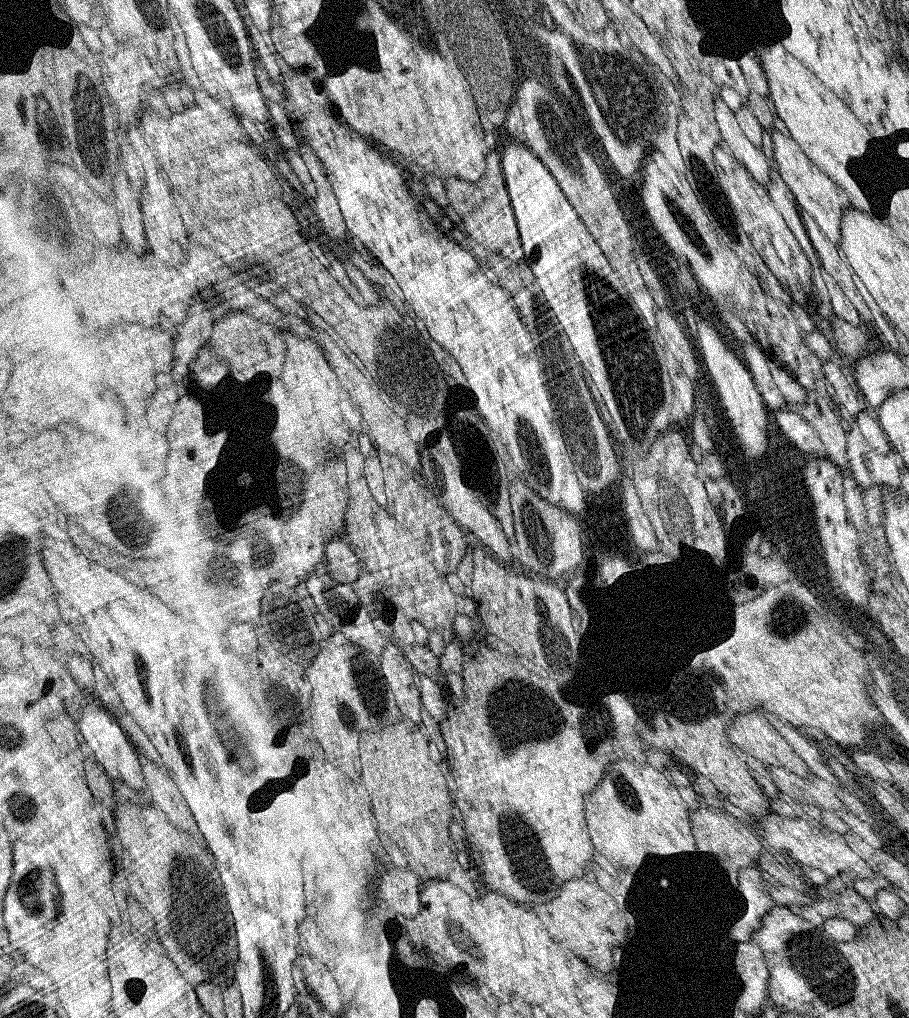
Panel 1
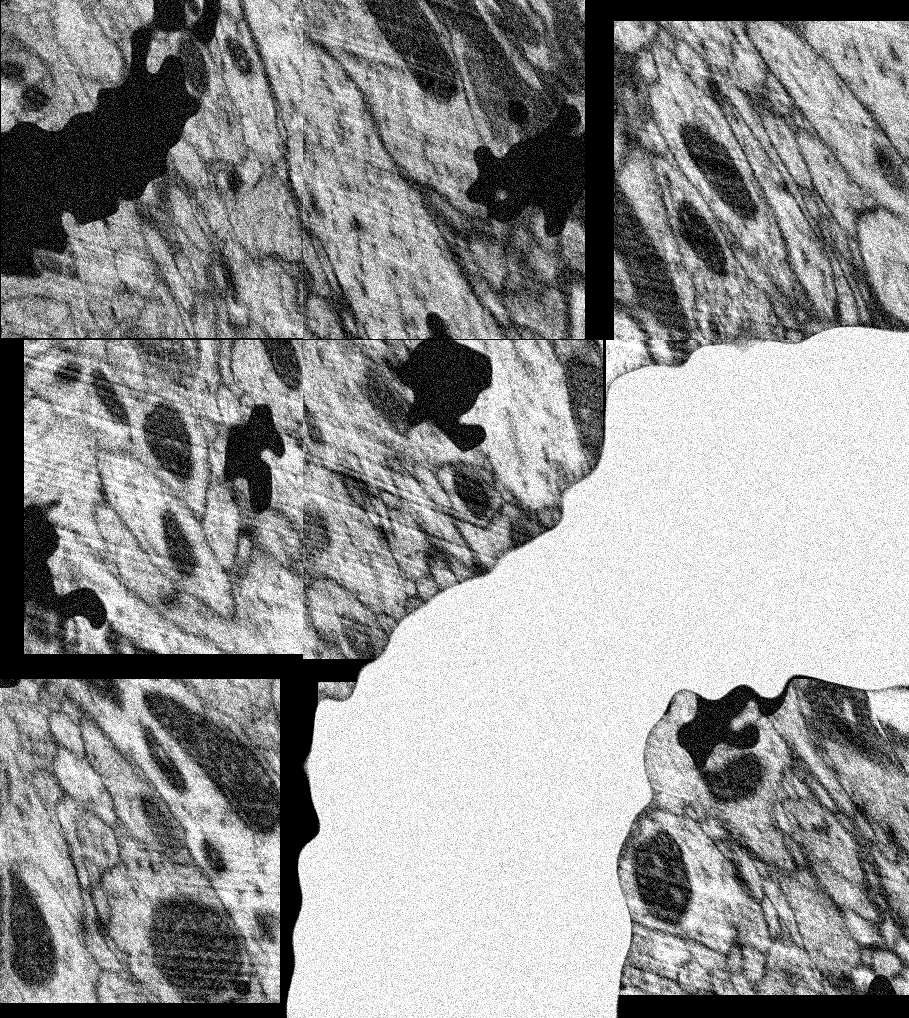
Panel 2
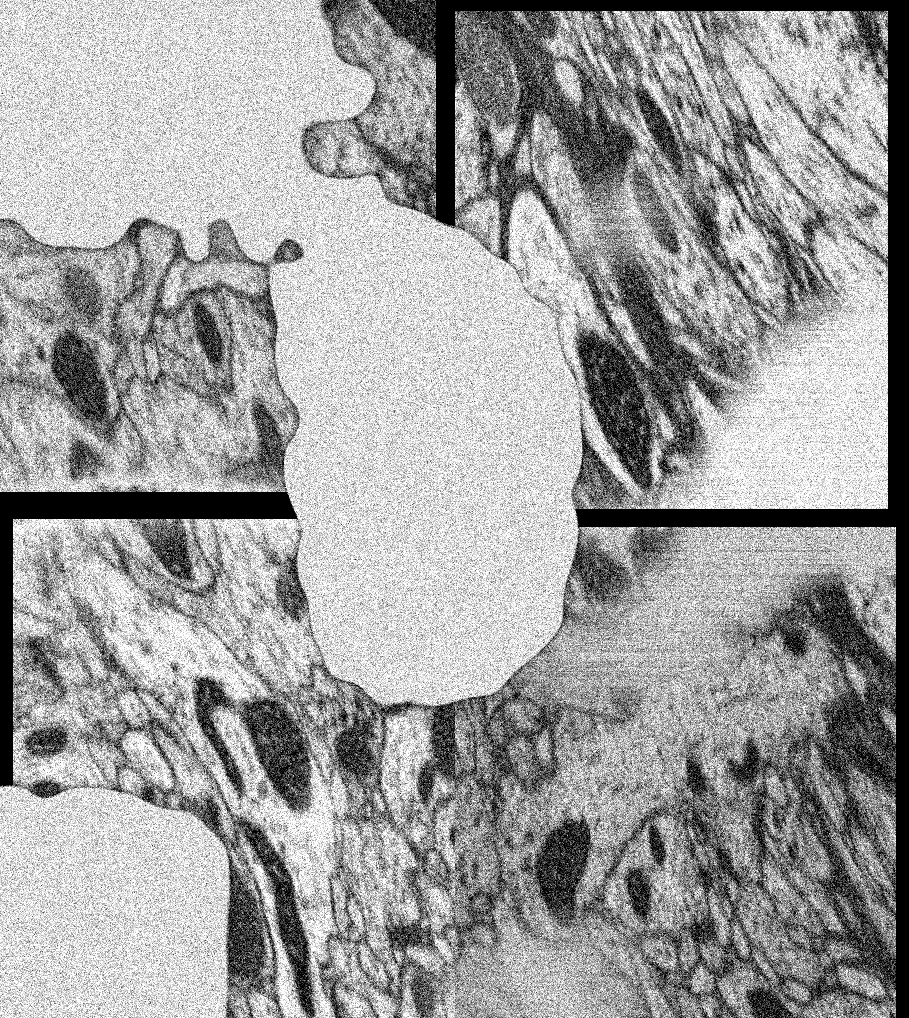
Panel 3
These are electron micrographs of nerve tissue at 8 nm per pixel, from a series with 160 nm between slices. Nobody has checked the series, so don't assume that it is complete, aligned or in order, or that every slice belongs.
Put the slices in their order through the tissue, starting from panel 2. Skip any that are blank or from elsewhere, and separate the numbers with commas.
2, 3, 1

